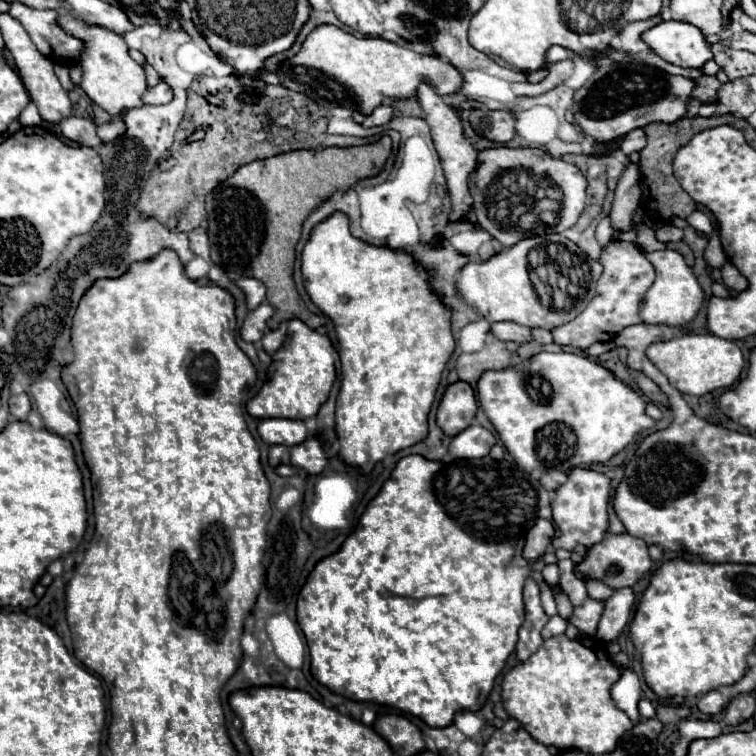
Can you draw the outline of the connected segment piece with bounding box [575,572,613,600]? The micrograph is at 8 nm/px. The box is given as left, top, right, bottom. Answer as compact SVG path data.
M575 572L575 576L577 576L579 580L583 580L583 584L585 584L585 588L587 588L587 594L589 594L591 598L607 600L607 598L613 594L613 588L605 586L605 582L601 582L601 580L593 580L593 578L587 580L585 574L581 574L581 572Z

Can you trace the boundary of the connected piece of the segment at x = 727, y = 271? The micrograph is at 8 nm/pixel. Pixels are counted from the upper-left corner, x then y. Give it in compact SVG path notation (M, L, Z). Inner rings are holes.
M727 262L723 268L721 268L721 278L725 282L725 286L729 290L735 290L735 292L743 292L747 288L747 278L731 264Z

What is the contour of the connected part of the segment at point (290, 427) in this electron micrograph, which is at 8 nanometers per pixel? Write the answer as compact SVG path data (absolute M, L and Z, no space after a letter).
M267 418L259 422L259 436L265 444L275 446L297 446L297 442L305 442L307 430L301 420L285 420L285 418Z

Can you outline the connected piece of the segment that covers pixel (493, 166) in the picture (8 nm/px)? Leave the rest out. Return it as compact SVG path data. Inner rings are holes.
M489 148L479 152L477 170L469 176L473 212L479 226L505 248L533 236L561 234L575 226L585 208L587 180L577 166L537 148Z

